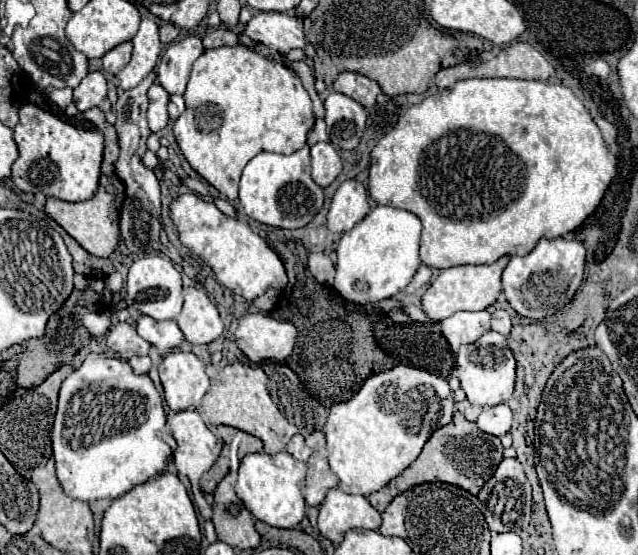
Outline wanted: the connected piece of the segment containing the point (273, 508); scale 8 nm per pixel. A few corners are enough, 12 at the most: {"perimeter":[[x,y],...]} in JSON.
{"perimeter":[[289,453],[241,459],[237,497],[263,523],[305,517],[305,463]]}

